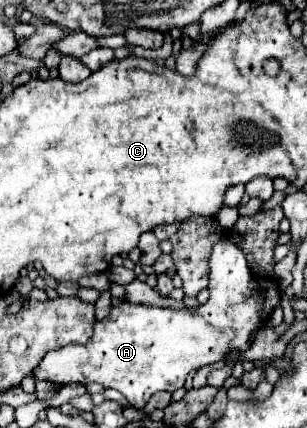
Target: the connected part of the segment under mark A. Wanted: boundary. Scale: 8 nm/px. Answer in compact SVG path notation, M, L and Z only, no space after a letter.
M218 242L210 254L208 290L210 290L210 300L196 310L170 310L170 308L158 308L148 304L134 304L128 300L114 306L108 320L104 318L102 322L96 322L94 334L86 346L70 344L60 350L48 352L42 364L34 370L34 378L50 380L56 384L98 382L104 388L114 388L122 392L134 408L142 410L154 392L160 392L160 390L176 392L178 388L182 388L192 370L218 362L230 350L240 350L240 352L248 350L250 332L260 328L268 320L268 316L272 314L274 306L280 300L278 284L272 278L254 276L248 270L244 252L230 242Z

